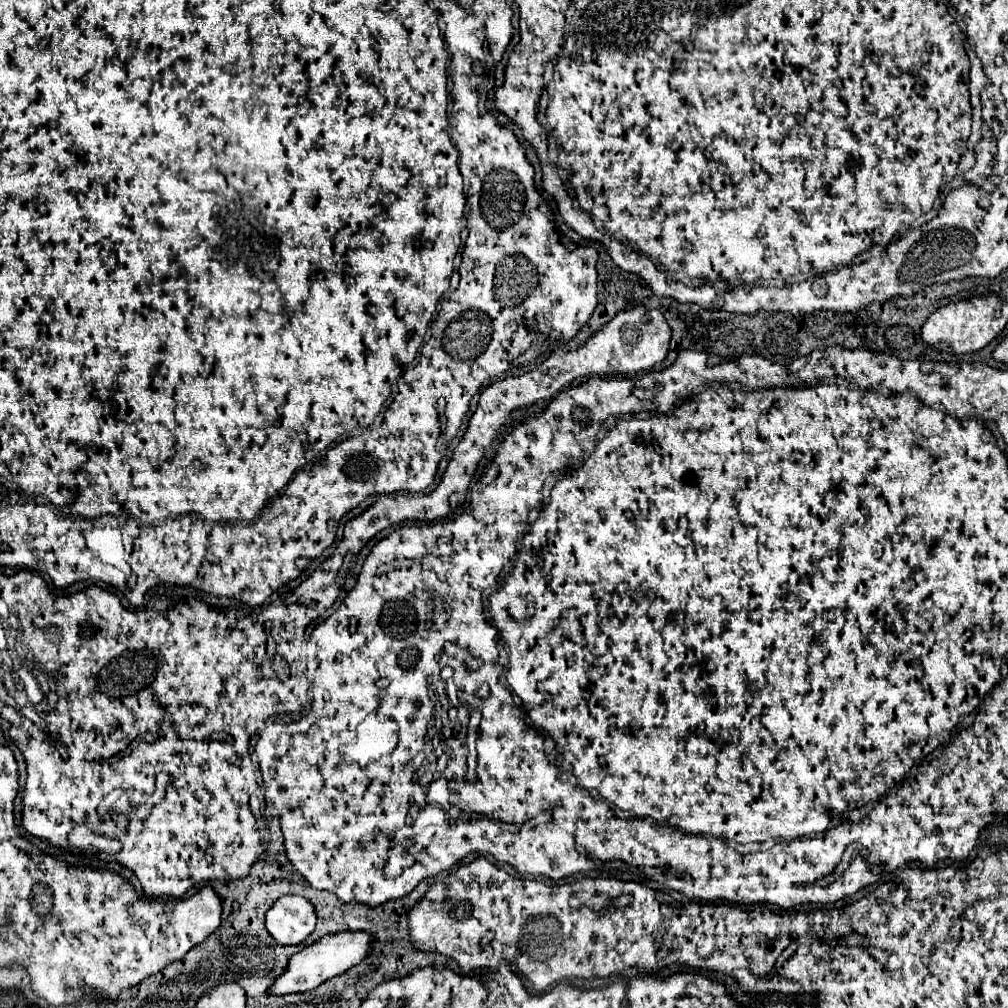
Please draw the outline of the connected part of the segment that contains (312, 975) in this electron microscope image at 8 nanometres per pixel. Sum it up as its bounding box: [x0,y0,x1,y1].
[269,932,371,996]

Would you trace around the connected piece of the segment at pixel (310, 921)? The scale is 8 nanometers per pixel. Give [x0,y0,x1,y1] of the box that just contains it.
[265,896,315,944]

